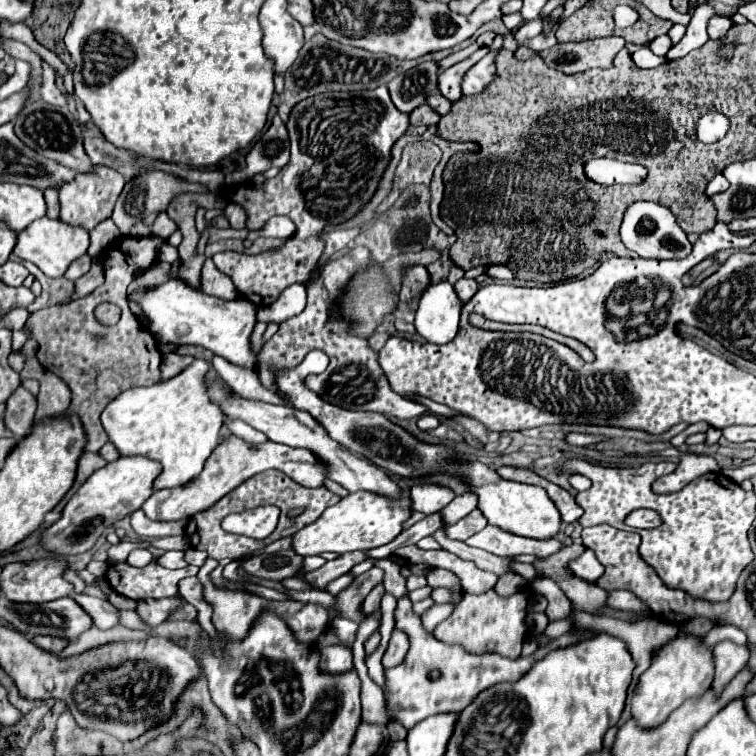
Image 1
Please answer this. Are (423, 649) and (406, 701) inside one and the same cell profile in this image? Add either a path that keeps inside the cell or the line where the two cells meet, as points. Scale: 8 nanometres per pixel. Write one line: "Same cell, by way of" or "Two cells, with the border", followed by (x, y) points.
Same cell, by way of (415, 676)

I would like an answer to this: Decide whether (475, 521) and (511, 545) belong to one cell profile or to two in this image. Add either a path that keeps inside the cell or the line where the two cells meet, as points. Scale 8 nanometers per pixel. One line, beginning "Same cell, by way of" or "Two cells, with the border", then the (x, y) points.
Two cells, with the border (465, 542), (469, 537), (473, 536), (474, 534), (477, 534), (477, 532), (481, 532), (481, 530), (483, 530), (485, 526), (489, 525)

